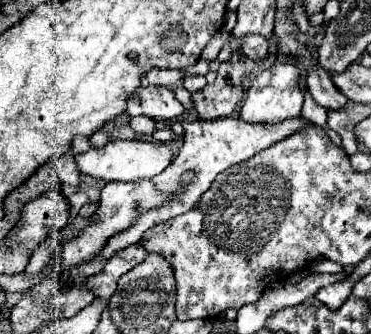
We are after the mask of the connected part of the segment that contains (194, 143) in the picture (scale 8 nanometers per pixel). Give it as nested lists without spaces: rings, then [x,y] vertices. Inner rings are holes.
[[[229,116],[229,118],[215,118],[213,122],[209,122],[209,120],[193,120],[193,122],[185,120],[185,122],[183,122],[183,128],[185,128],[185,136],[183,136],[183,146],[181,146],[177,158],[165,168],[165,172],[157,174],[157,176],[153,178],[153,182],[155,182],[155,186],[157,186],[161,192],[173,194],[173,192],[179,188],[179,176],[181,176],[185,170],[193,170],[197,176],[195,176],[195,180],[191,182],[191,186],[185,190],[183,196],[169,200],[169,202],[167,202],[165,206],[161,206],[159,210],[145,212],[145,214],[137,220],[135,226],[131,226],[129,230],[125,230],[125,232],[113,236],[113,238],[107,242],[107,246],[105,246],[105,250],[101,252],[101,256],[95,258],[91,264],[81,266],[81,268],[77,270],[77,276],[75,276],[75,278],[81,280],[81,278],[87,278],[87,276],[91,276],[91,274],[97,274],[97,272],[105,266],[105,260],[107,260],[111,254],[115,254],[117,250],[121,250],[121,248],[125,248],[125,246],[137,244],[147,228],[151,228],[153,224],[165,222],[165,220],[169,220],[169,218],[173,218],[173,216],[179,216],[179,214],[183,214],[185,210],[191,210],[191,208],[197,204],[197,200],[201,198],[201,194],[211,186],[211,182],[215,180],[215,176],[217,176],[219,172],[223,172],[225,168],[229,168],[229,166],[233,166],[233,164],[239,164],[239,162],[251,158],[253,154],[261,152],[263,148],[267,148],[267,146],[271,146],[271,144],[275,144],[275,142],[287,138],[289,134],[295,134],[295,132],[301,130],[301,128],[305,128],[305,120],[303,120],[303,118],[293,118],[293,120],[281,122],[281,124],[277,124],[277,126],[255,126],[255,124],[247,124],[247,122],[239,120],[237,116]]]

